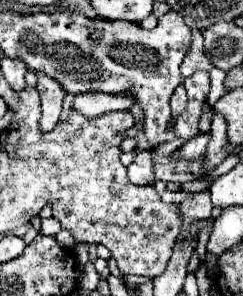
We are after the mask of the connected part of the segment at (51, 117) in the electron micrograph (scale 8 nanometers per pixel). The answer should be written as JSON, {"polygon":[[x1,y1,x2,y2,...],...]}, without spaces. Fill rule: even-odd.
{"polygon":[[38,74,38,86,36,88,38,88,40,98,42,98,42,120,40,120,40,128,48,132,60,120,62,100,66,96,66,90,54,78,48,78,46,74]]}

